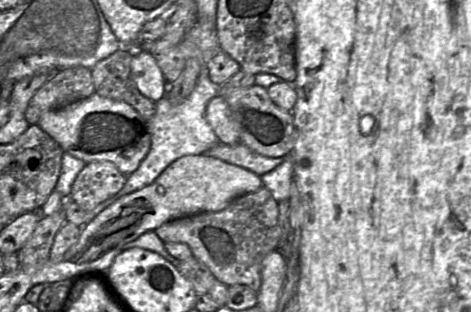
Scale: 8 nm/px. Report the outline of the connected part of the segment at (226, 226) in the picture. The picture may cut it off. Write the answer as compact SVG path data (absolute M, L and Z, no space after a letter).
M265 187L244 194L233 200L226 208L218 212L199 213L167 222L155 230L164 242L186 244L193 256L202 262L215 279L226 286L246 285L258 292L261 287L261 263L264 257L275 250L281 253L281 228L278 222L278 202Z

